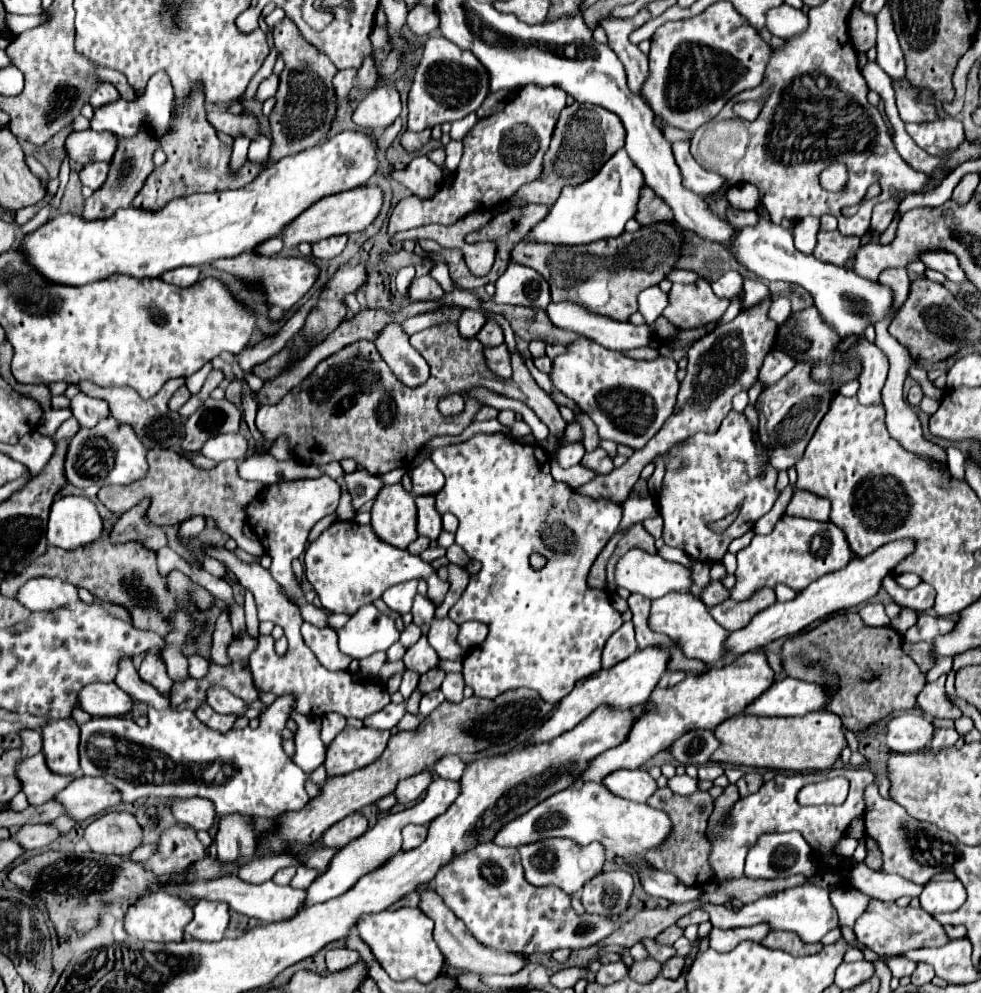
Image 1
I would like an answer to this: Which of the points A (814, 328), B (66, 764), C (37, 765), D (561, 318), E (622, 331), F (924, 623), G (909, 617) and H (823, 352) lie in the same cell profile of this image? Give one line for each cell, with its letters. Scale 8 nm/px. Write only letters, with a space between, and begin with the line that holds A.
A H
B
C
D E
F
G

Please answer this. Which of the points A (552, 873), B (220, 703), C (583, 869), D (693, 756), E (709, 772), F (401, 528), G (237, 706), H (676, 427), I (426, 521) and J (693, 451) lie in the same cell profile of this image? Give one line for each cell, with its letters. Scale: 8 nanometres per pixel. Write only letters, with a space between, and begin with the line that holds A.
A C
B G
D
E
F
H
I
J

